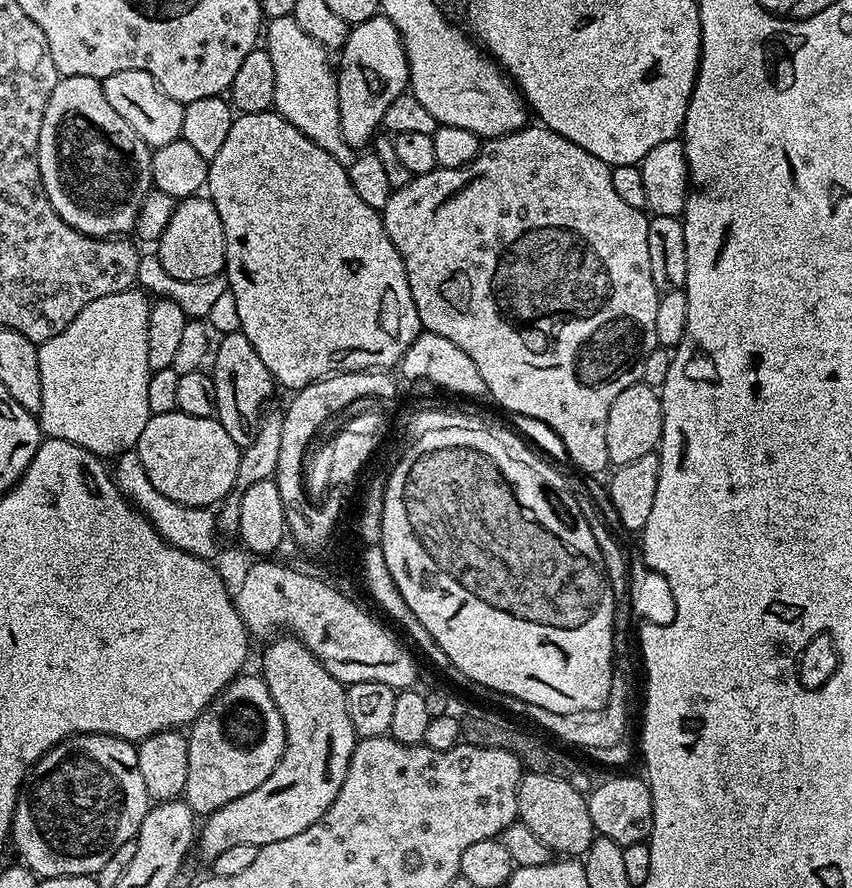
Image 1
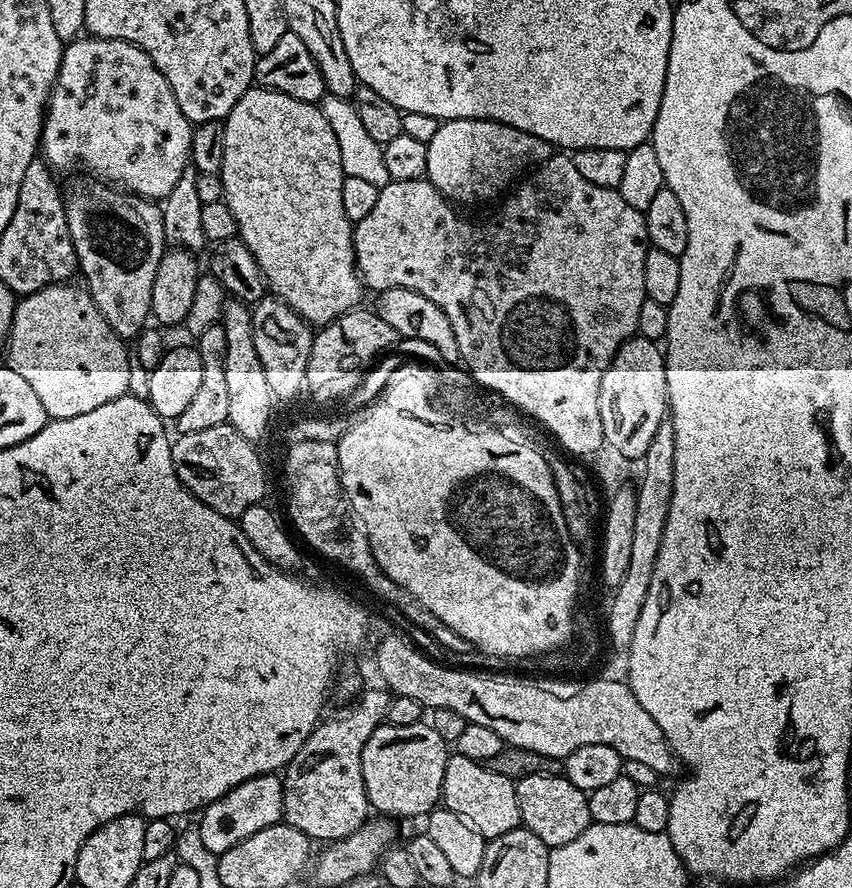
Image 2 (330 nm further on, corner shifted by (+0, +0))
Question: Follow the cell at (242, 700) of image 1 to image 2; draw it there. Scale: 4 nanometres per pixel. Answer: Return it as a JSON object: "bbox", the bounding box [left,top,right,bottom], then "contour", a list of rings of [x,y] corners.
{"bbox":[199,775,284,857],"contour":[[[279,775],[255,776],[238,786],[234,786],[222,798],[208,804],[199,813],[200,819],[200,844],[208,852],[213,852],[213,857],[220,857],[230,846],[238,846],[250,834],[258,834],[258,830],[266,830],[266,826],[274,826],[281,823],[284,814],[284,781]]]}

